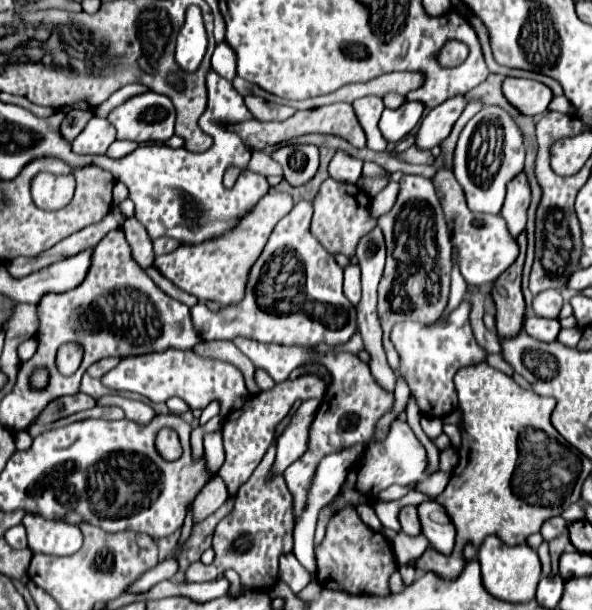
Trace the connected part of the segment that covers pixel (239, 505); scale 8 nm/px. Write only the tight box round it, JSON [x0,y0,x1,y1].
[185,445,293,591]

